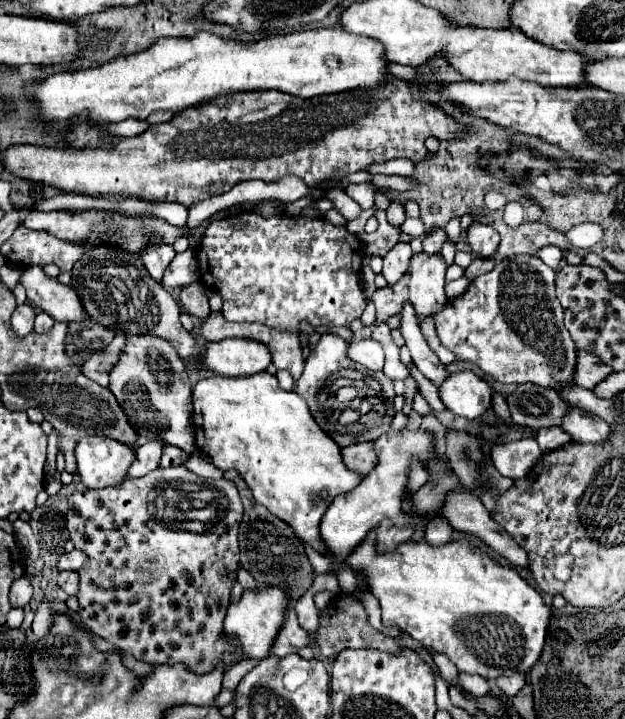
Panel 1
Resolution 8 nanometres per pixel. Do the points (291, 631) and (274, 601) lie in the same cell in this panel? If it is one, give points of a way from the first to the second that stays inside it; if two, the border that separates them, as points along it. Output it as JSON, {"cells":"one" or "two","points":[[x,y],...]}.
{"cells":"two","points":[[268,657],[270,647],[273,647],[275,636],[281,630],[281,624],[285,622],[285,614],[288,613],[289,606],[292,605]]}

